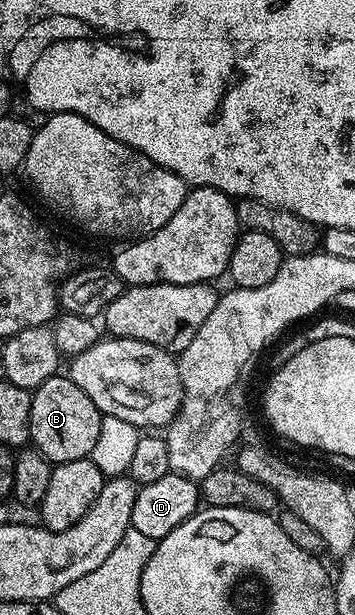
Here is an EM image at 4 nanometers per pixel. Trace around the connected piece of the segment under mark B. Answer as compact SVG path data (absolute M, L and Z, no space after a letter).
M69 375L50 377L32 393L30 441L54 465L63 465L76 459L87 459L96 447L104 414L72 383Z

